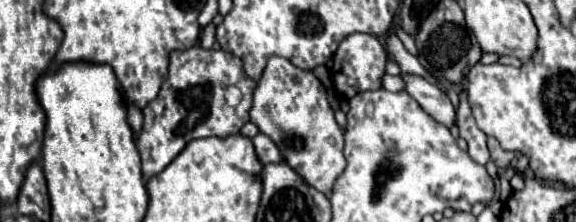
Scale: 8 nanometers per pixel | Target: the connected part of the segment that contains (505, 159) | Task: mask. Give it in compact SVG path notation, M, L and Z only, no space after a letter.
M489 136L489 138L487 138L487 148L489 148L491 160L497 164L497 168L507 168L507 166L511 164L513 156L515 156L513 152L505 152L505 150L501 150L499 142L497 142L493 136Z

